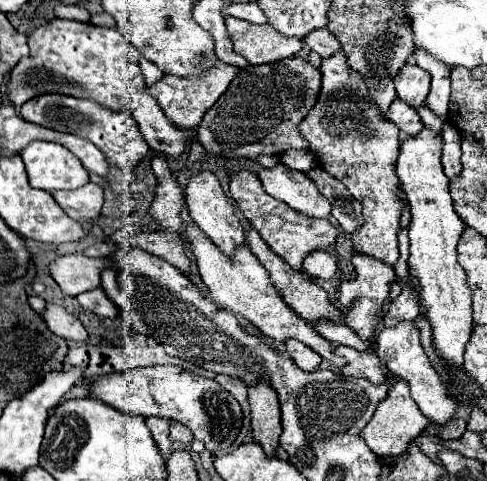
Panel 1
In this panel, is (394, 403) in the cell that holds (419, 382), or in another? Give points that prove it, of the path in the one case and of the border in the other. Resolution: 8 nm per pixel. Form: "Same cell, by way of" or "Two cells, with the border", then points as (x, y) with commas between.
Two cells, with the border (398, 378), (406, 382), (411, 391), (412, 399), (417, 403), (425, 418), (428, 418), (429, 422), (431, 422)

